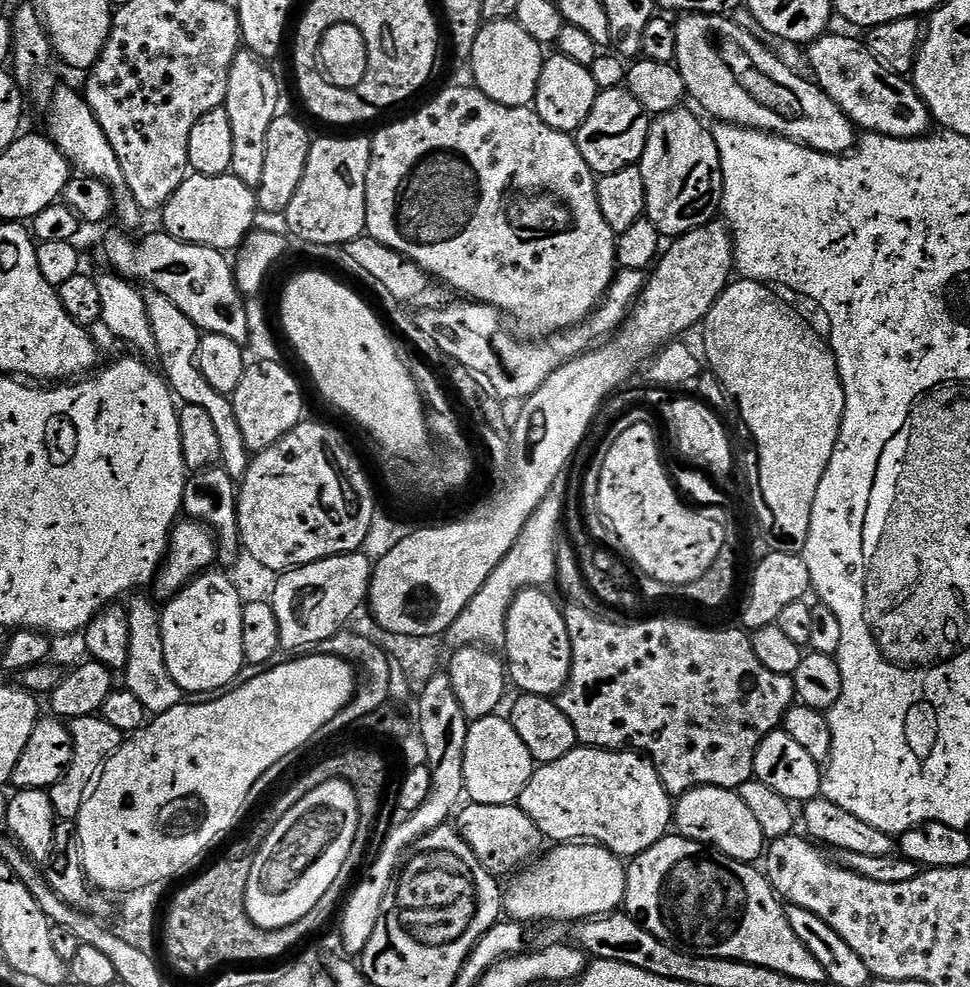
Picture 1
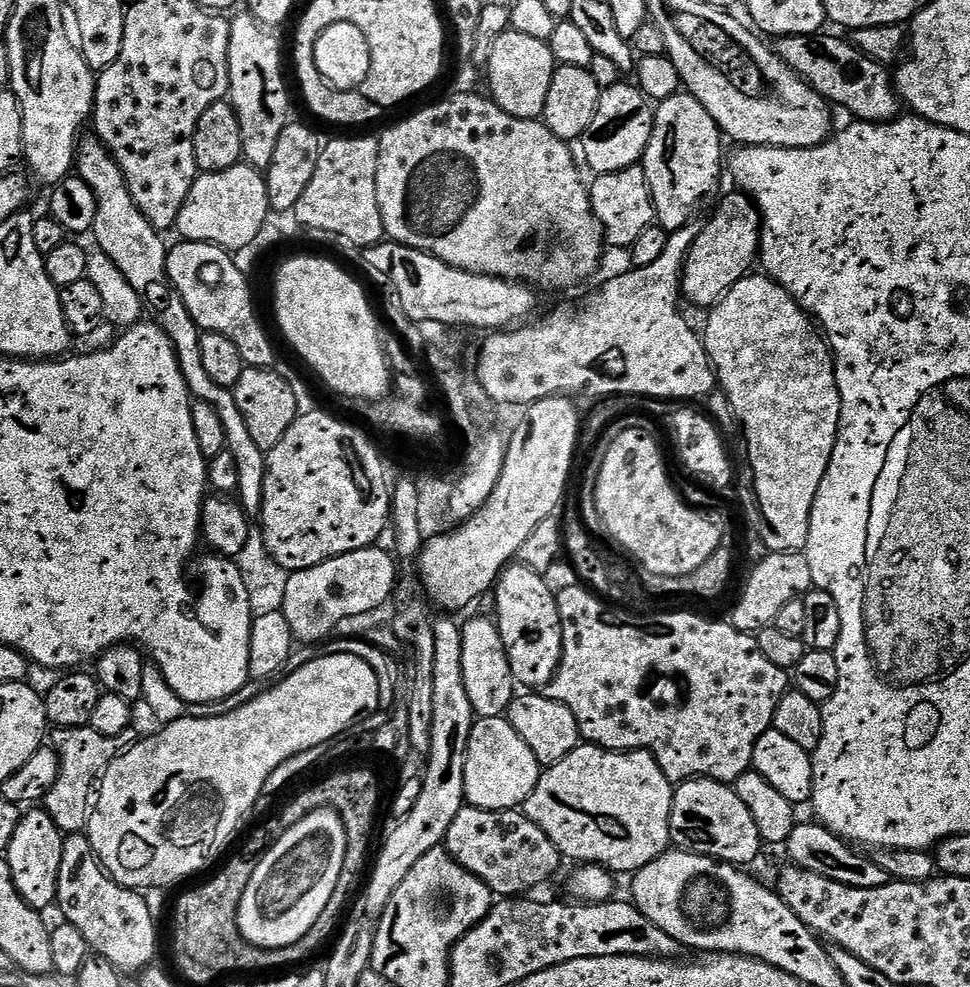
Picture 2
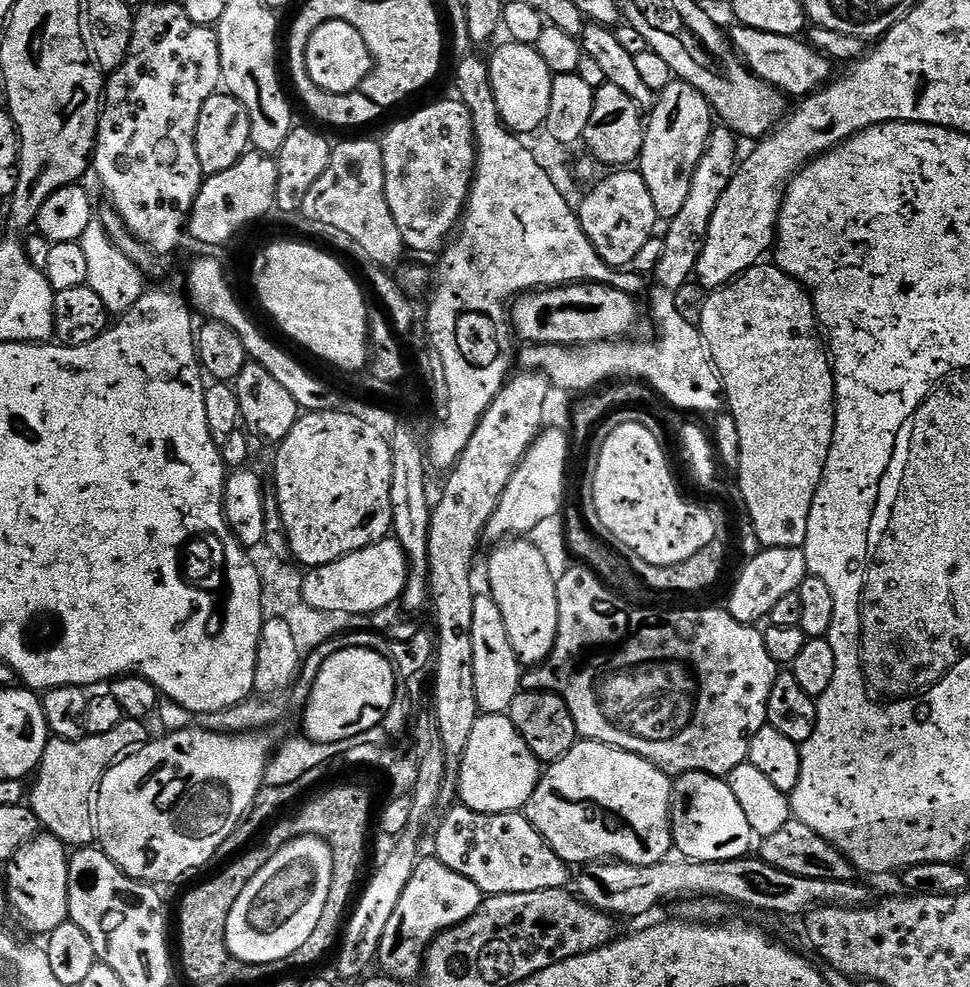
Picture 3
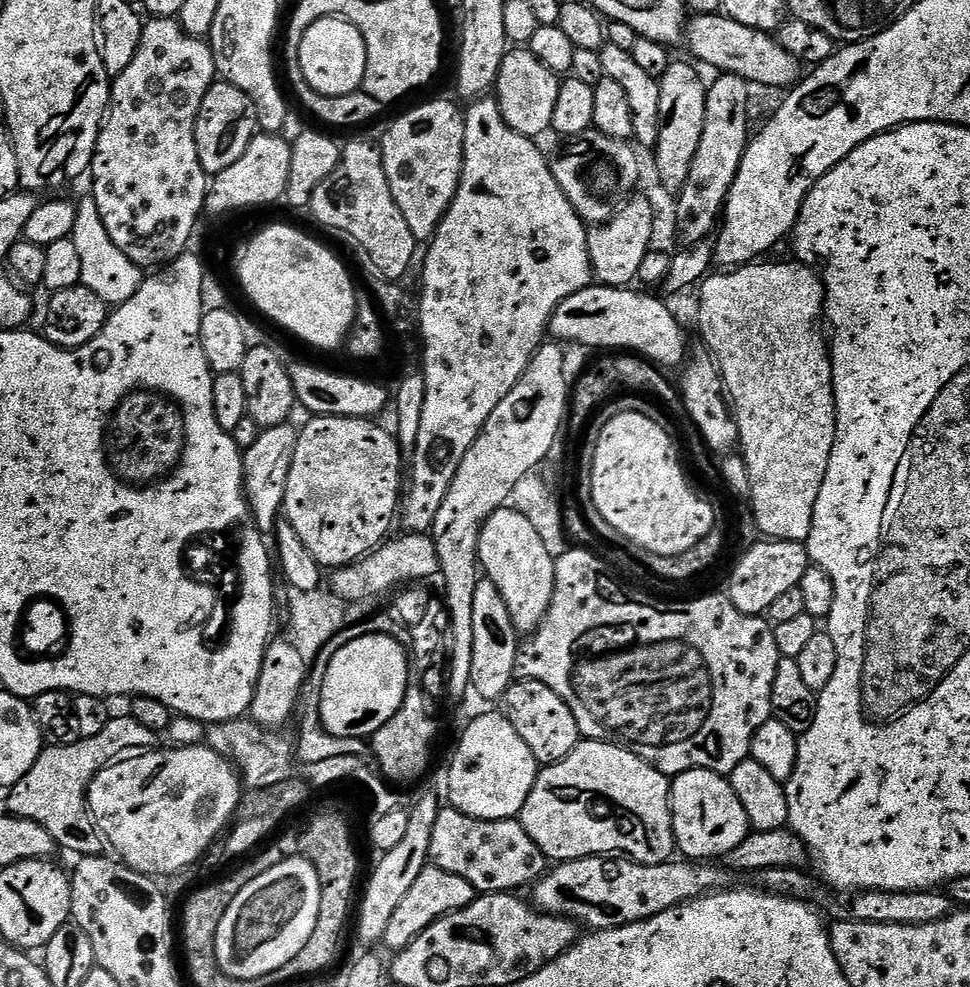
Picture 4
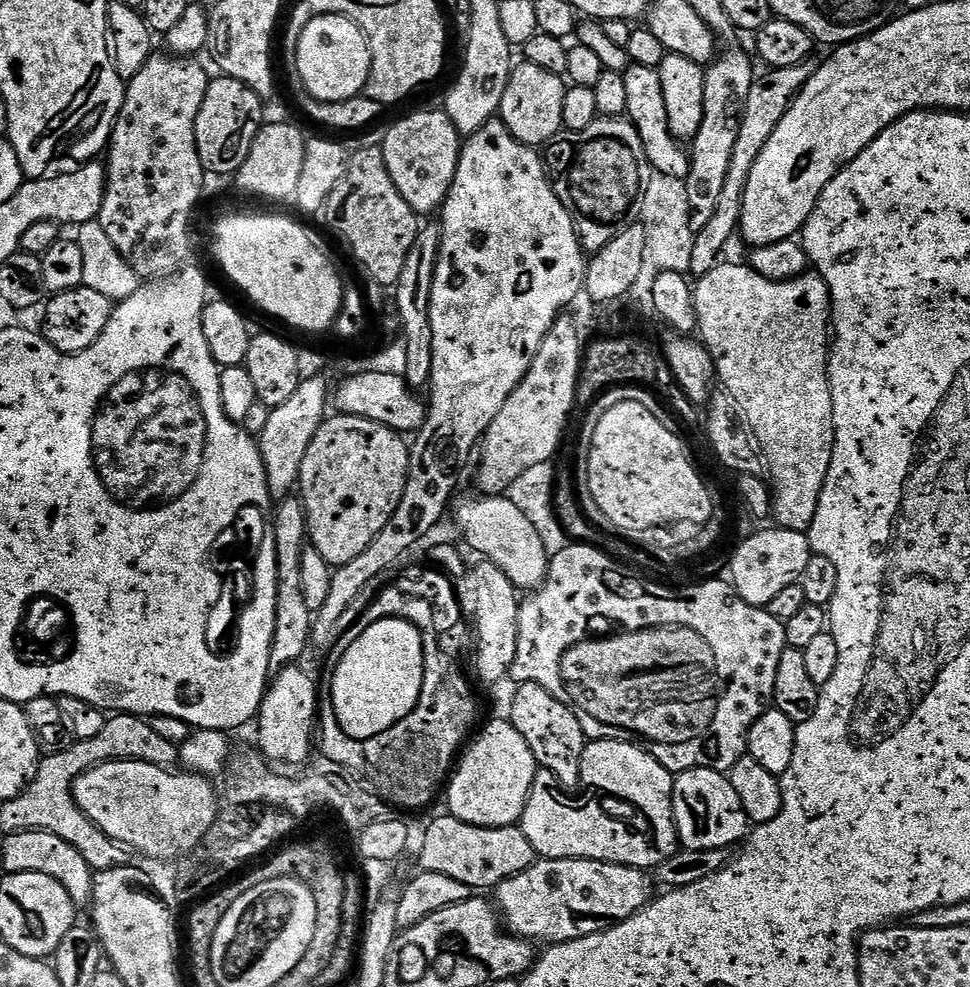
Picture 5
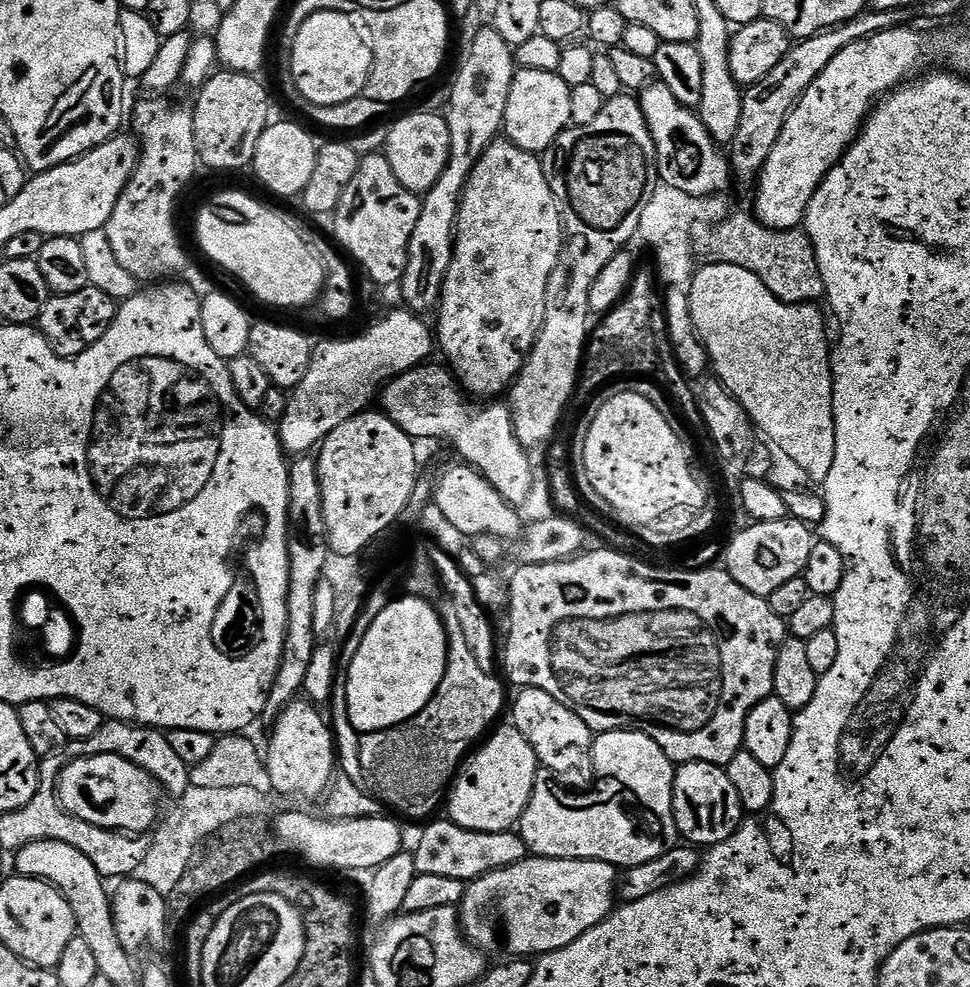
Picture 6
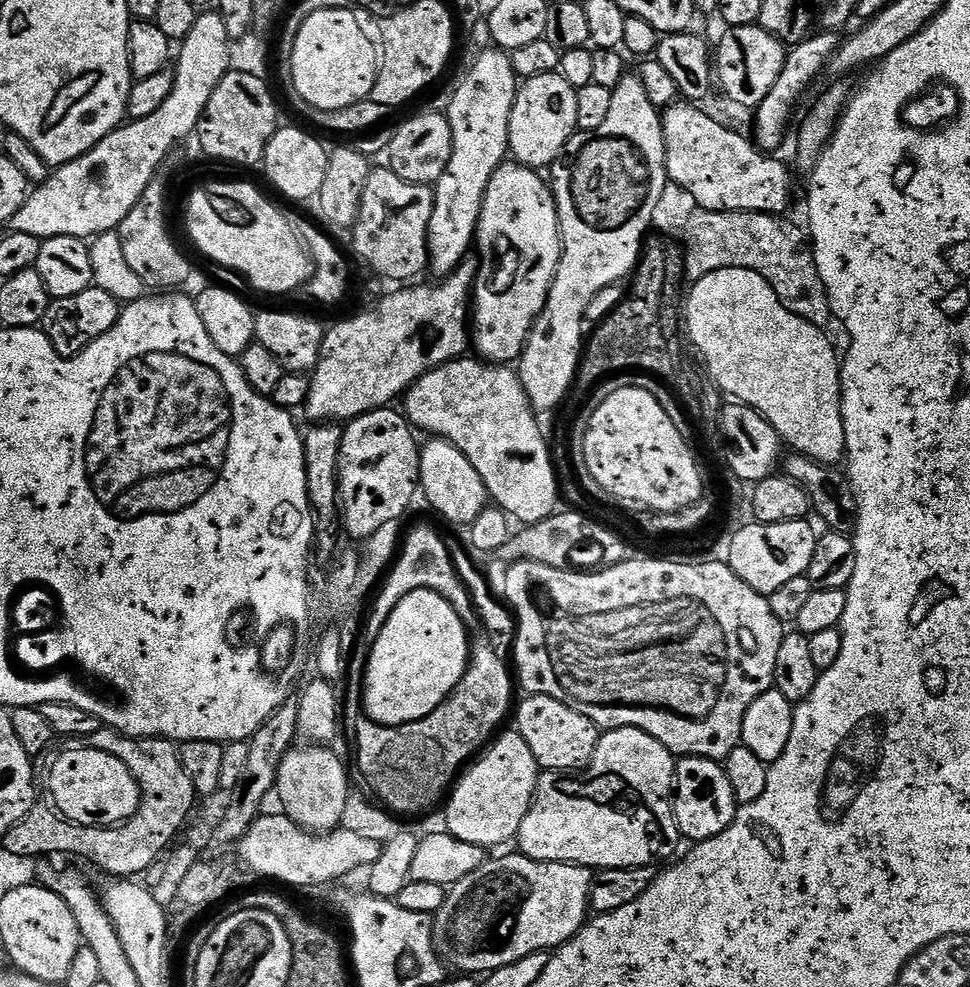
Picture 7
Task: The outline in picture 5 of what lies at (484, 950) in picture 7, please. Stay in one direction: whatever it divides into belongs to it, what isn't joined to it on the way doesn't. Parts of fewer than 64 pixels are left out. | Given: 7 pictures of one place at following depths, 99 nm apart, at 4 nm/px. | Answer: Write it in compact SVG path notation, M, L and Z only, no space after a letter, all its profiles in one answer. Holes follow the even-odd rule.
M540 858L522 874L502 882L494 889L494 896L507 931L529 942L545 940L543 943L551 946L586 938L638 914L654 899L652 884L653 877L645 869L625 864Z

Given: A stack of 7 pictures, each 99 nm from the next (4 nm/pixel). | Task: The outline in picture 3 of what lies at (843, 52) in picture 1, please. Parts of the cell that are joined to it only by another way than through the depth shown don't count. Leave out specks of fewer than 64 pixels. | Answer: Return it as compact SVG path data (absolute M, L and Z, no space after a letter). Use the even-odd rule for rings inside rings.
M736 26L736 29L730 32L730 39L738 49L739 55L743 57L748 67L757 76L761 76L767 84L776 85L781 92L789 97L803 98L811 96L817 88L833 79L833 61L825 56L823 52L812 47L807 39L800 36L770 34L762 30Z

